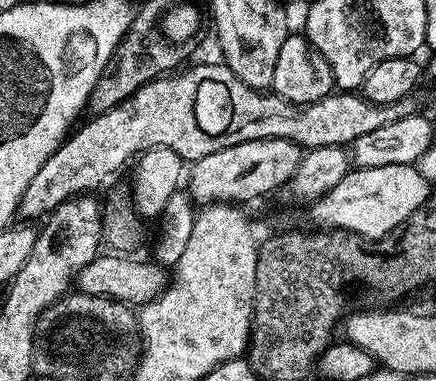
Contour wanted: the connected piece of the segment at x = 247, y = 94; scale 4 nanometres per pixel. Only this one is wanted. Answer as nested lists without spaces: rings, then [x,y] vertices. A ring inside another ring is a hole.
[[[225,63],[217,64],[198,65],[195,69],[186,67],[165,77],[157,77],[155,81],[141,85],[129,99],[121,101],[116,108],[91,116],[87,125],[79,124],[47,159],[44,167],[40,167],[36,175],[32,175],[28,187],[24,187],[17,216],[42,219],[53,209],[60,207],[60,203],[91,191],[98,191],[94,189],[100,188],[113,173],[120,172],[126,164],[129,166],[148,149],[171,149],[182,157],[183,162],[193,163],[204,159],[204,155],[212,155],[212,151],[224,151],[224,147],[236,147],[236,143],[248,143],[256,139],[288,139],[306,151],[337,145],[350,147],[356,139],[360,139],[360,135],[368,135],[379,127],[388,127],[388,123],[408,119],[419,112],[417,92],[404,95],[404,99],[396,99],[396,103],[377,105],[362,96],[361,92],[335,91],[324,99],[316,99],[316,103],[297,105],[284,99],[279,93],[248,87],[248,83],[241,81]]]

